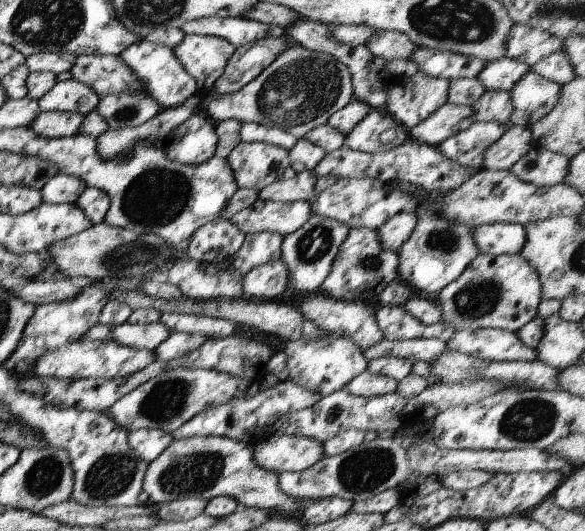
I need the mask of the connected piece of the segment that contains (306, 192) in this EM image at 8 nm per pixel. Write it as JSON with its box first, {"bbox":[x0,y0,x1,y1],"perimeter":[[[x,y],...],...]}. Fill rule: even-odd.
{"bbox":[257,171,315,202],"perimeter":[[[304,171],[295,174],[292,179],[269,184],[257,193],[257,198],[260,201],[271,200],[274,202],[309,201],[312,197],[315,180],[315,178],[311,177],[311,171]]]}

